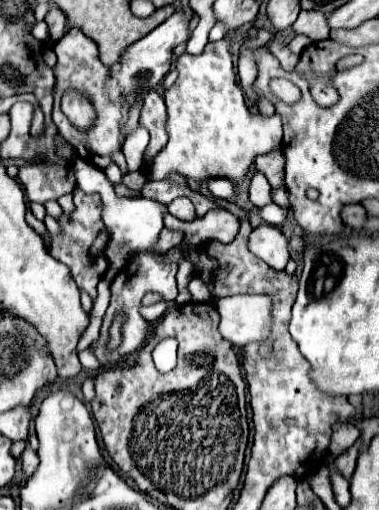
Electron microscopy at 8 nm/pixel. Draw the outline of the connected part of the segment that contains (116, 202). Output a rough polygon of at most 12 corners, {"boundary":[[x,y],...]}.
{"boundary":[[74,160],[78,186],[98,192],[108,230],[106,282],[134,254],[178,264],[156,250],[164,206],[116,196],[96,166]]}

